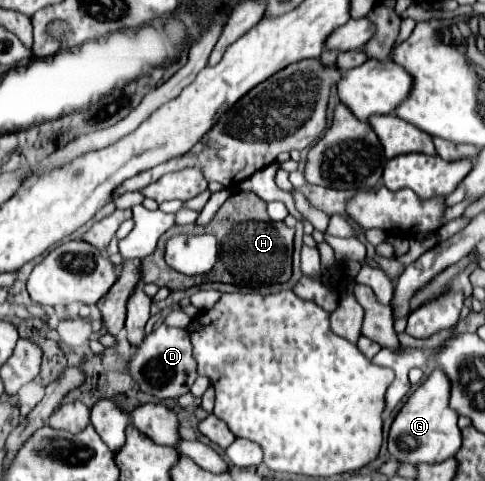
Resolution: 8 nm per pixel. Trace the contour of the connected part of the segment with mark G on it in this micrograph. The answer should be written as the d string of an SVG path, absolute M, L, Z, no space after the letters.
M435 369L407 399L407 403L397 413L389 431L389 453L401 463L441 463L455 457L462 444L462 433L457 427L457 411L449 407L451 383L443 369Z

